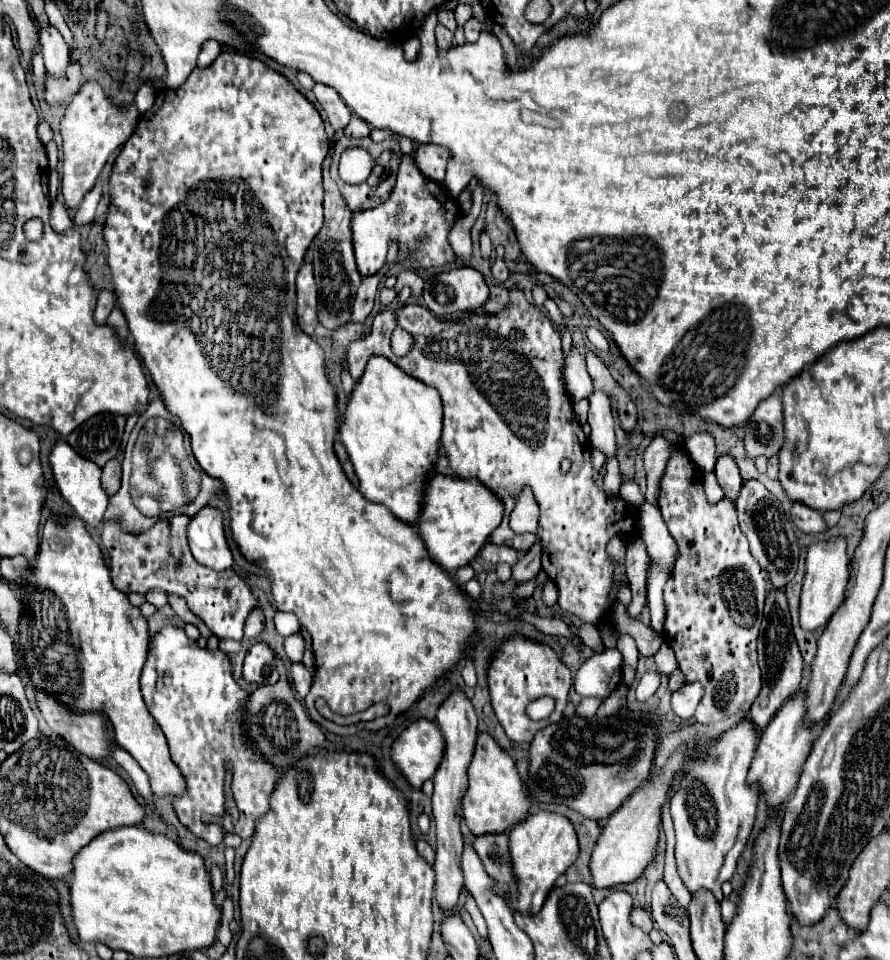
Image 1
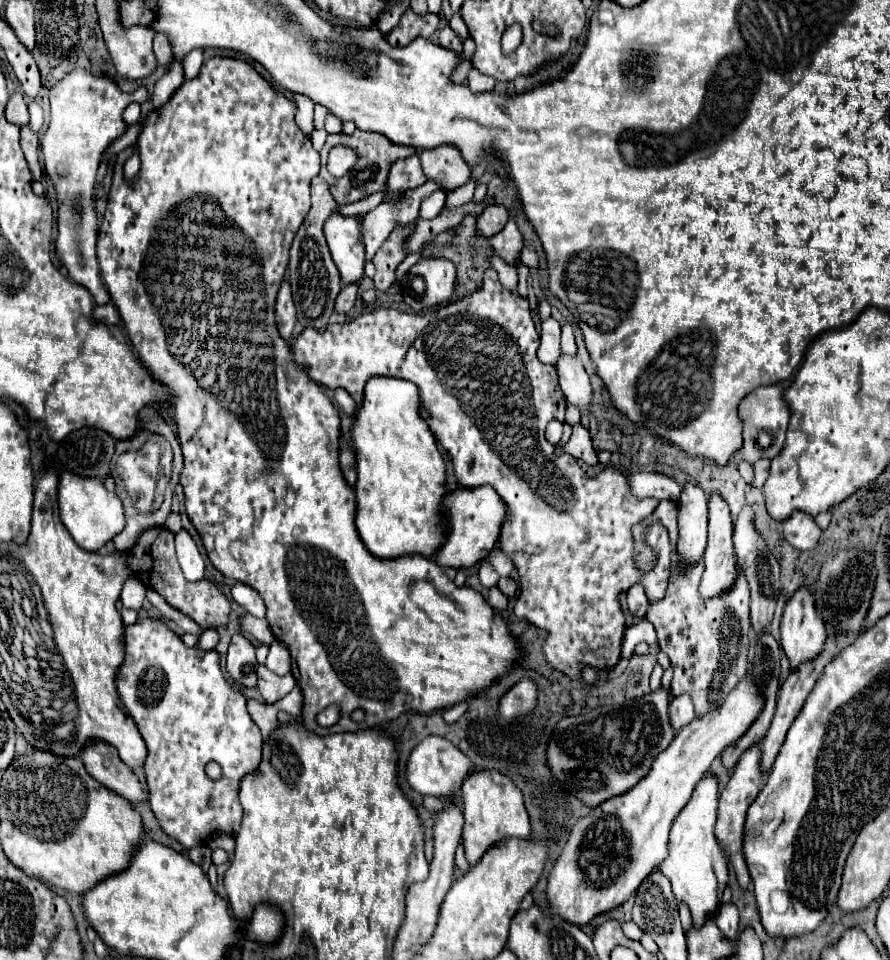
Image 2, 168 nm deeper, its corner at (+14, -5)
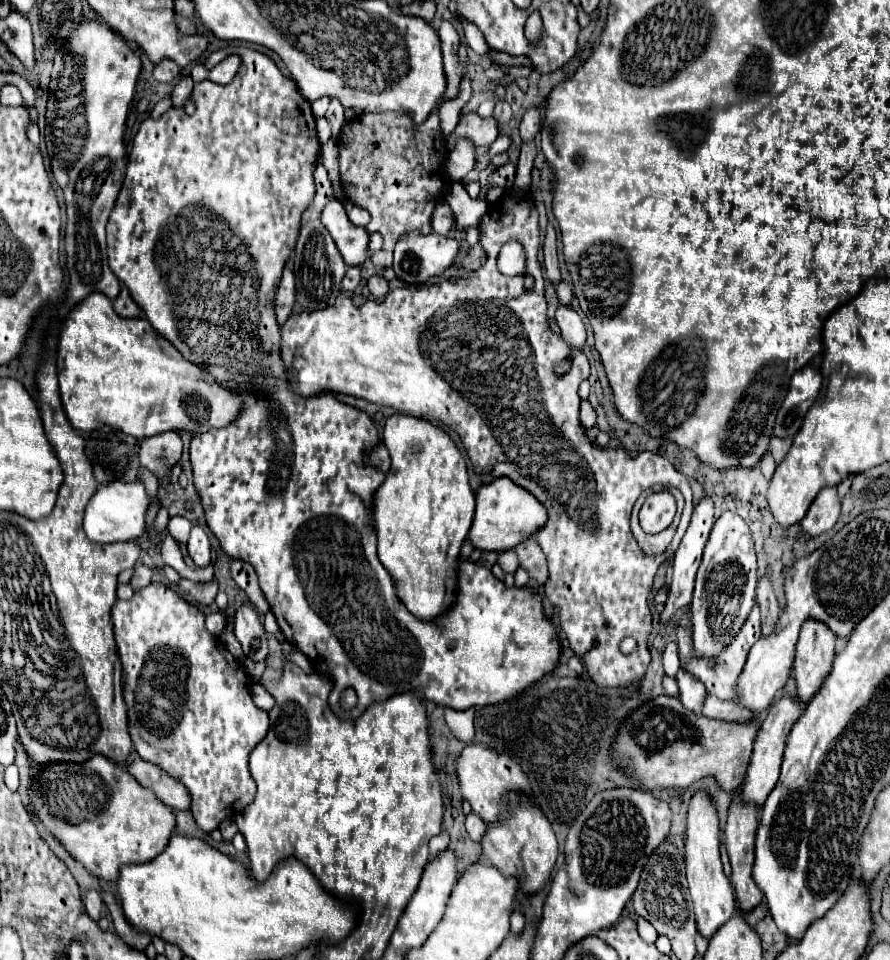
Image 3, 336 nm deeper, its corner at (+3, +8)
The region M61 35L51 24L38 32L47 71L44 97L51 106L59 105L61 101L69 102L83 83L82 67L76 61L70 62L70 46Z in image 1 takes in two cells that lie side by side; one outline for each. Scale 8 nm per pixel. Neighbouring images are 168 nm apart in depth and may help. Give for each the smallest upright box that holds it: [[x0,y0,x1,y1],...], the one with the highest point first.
[[38,24,71,78],[44,61,82,106]]

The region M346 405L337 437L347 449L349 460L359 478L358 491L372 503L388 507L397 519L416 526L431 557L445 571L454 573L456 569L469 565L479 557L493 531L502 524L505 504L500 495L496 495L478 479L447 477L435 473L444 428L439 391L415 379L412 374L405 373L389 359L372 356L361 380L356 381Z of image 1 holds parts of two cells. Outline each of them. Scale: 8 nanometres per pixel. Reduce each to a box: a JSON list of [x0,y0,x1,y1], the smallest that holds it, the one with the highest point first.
[[337,356,444,526],[416,474,505,573]]

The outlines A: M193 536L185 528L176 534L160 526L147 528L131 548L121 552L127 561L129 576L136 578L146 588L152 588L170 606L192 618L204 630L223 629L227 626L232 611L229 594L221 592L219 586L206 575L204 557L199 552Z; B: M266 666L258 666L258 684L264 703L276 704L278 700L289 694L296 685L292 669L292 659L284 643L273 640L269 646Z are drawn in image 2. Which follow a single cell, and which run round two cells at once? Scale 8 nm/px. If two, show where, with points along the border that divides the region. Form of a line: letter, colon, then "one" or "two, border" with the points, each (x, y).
A: two, border (174, 534), (173, 547), (182, 573), (191, 581), (207, 577)
B: two, border (266, 666), (279, 675), (292, 672)

